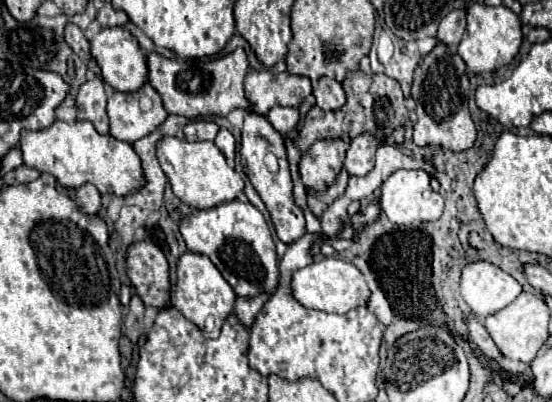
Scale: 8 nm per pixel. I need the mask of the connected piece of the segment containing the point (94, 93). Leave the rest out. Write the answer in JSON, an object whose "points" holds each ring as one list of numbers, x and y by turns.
{"points":[[97,77,87,79,75,97,75,107,77,107,77,119,79,121,91,121,95,129,103,135,109,133,109,119,107,119,107,91,105,83]]}

